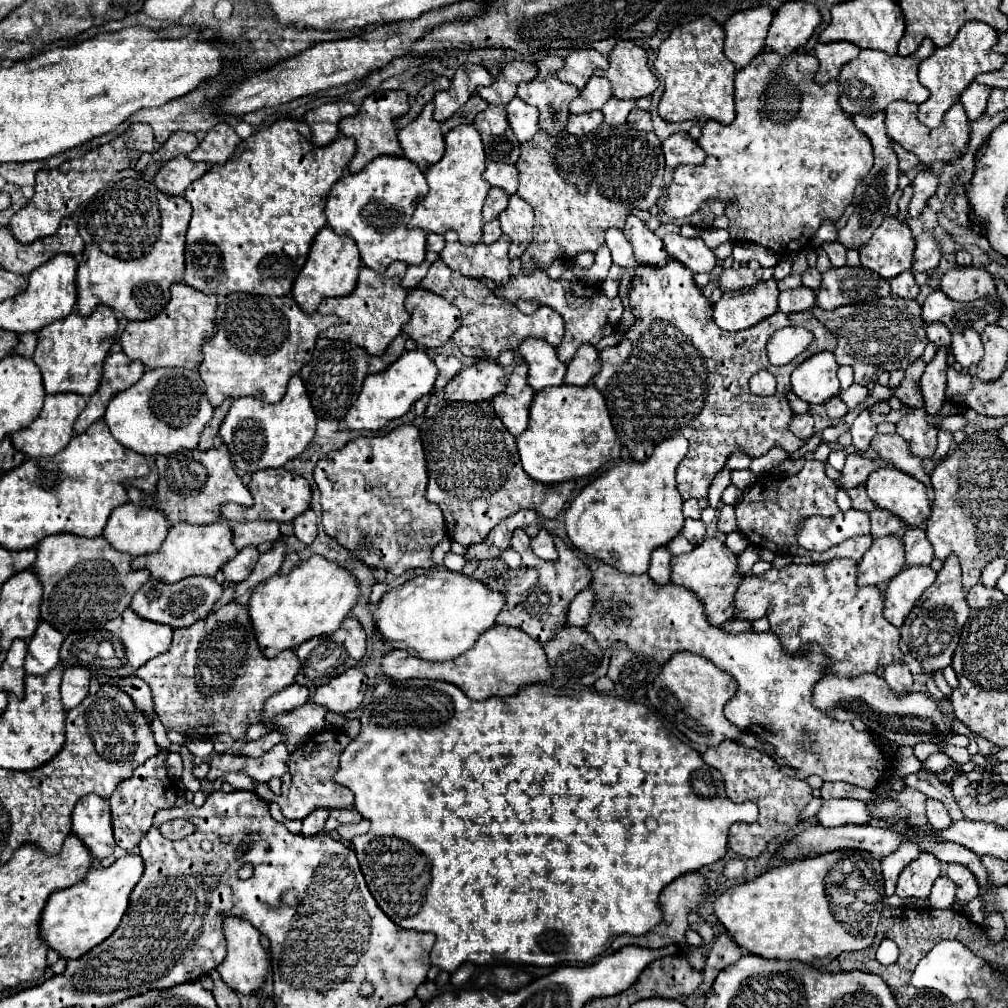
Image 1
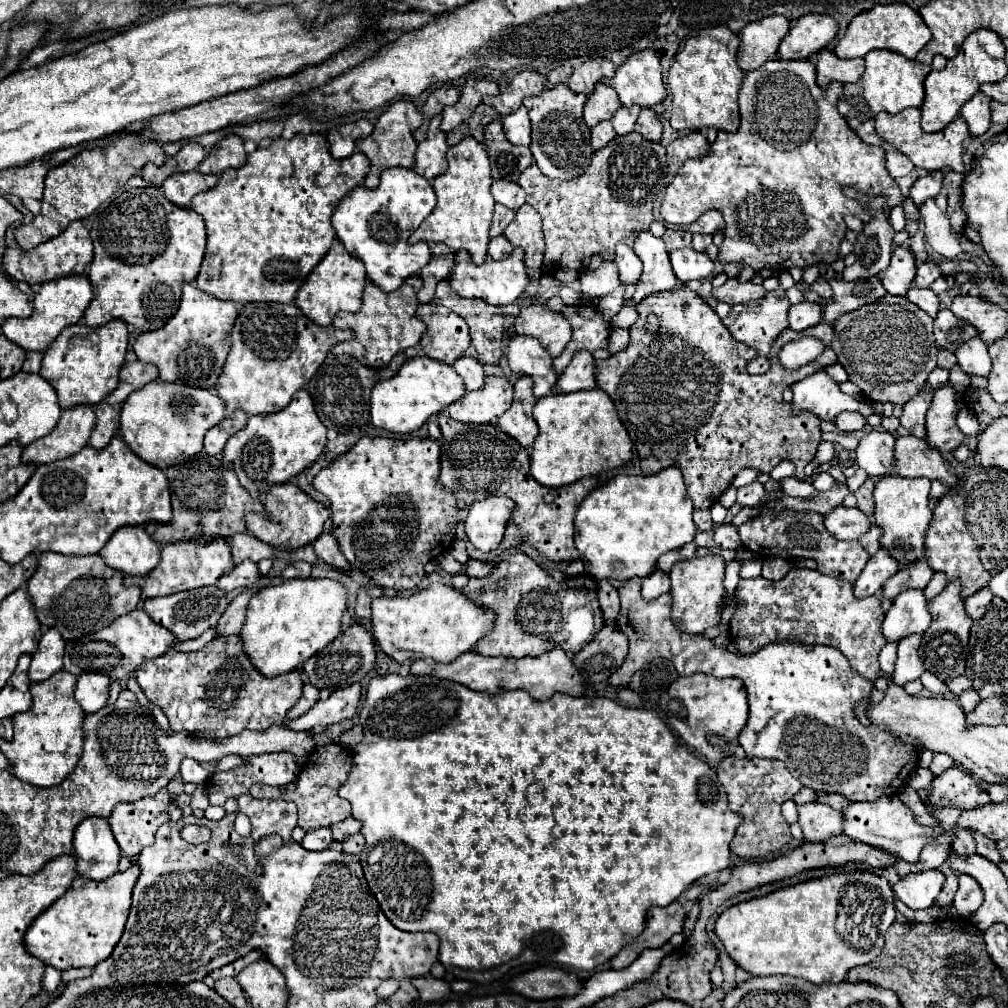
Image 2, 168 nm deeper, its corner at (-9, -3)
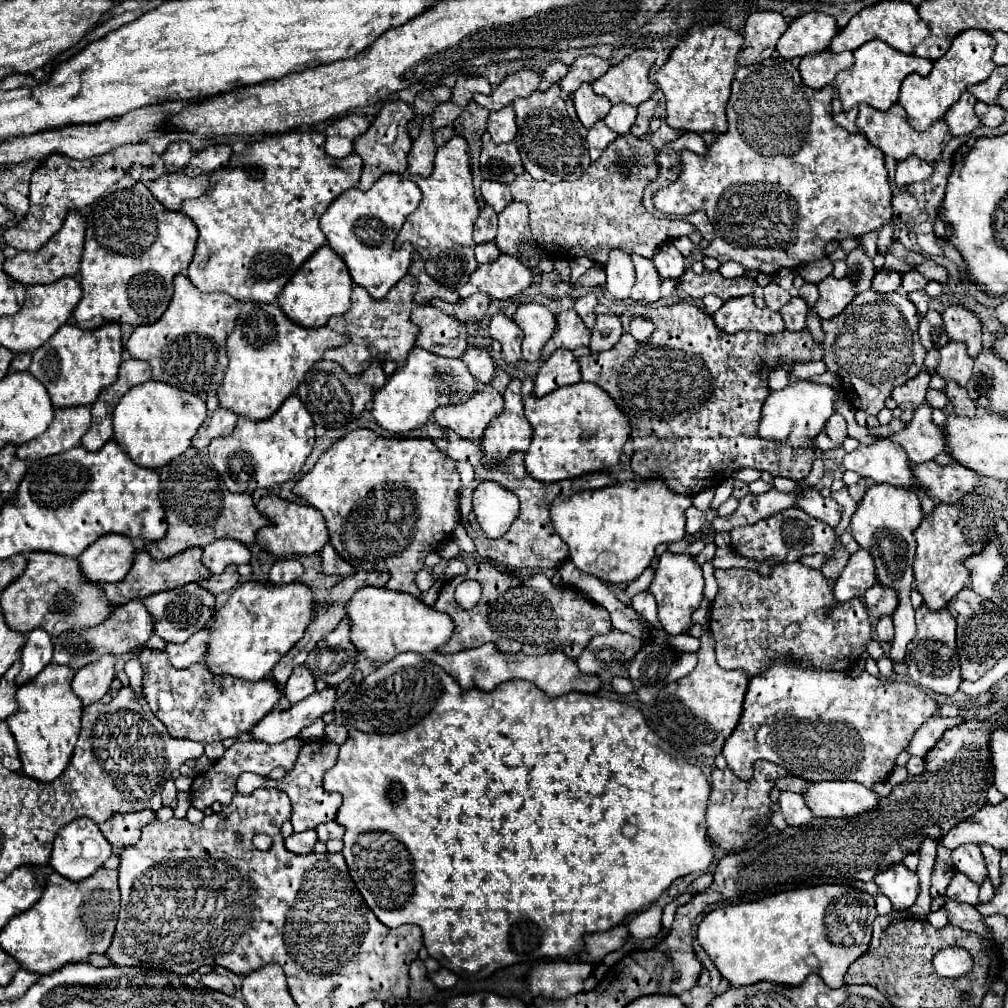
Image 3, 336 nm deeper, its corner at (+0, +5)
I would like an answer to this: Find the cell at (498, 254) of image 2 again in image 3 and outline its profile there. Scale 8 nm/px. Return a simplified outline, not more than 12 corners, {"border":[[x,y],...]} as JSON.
{"border":[[493,242],[475,246],[477,264],[499,258]]}

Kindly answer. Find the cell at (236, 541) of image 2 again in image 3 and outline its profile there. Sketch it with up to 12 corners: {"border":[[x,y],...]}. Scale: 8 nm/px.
{"border":[[215,540],[201,562],[221,574],[229,564],[249,564],[251,550],[237,540]]}

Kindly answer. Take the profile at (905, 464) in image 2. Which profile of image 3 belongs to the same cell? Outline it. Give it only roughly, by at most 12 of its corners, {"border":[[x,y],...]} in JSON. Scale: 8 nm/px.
{"border":[[915,464],[923,494],[955,504],[983,486],[961,464]]}

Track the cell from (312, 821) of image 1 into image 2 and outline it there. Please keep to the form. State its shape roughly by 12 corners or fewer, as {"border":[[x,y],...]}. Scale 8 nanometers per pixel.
{"border":[[332,828],[308,832],[302,840],[306,850],[324,850],[332,842]]}

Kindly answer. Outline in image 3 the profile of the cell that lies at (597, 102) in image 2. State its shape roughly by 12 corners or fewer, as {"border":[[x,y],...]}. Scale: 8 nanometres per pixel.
{"border":[[591,84],[573,94],[577,116],[585,128],[603,120],[611,102],[597,96]]}

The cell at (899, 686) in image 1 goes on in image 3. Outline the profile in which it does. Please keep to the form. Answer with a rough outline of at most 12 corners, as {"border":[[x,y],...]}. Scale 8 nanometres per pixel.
{"border":[[873,484],[851,534],[893,588],[891,660],[915,636],[911,584],[923,520],[915,492]]}

